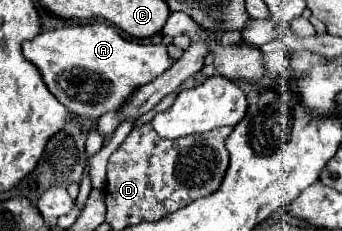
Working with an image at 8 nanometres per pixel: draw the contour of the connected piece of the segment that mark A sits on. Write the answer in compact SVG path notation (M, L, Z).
M106 22L78 24L56 30L44 30L34 40L22 44L24 56L38 66L48 90L76 116L90 122L86 138L86 160L102 148L98 120L122 106L122 102L138 88L162 76L174 66L166 46L136 44L122 38L114 26Z

